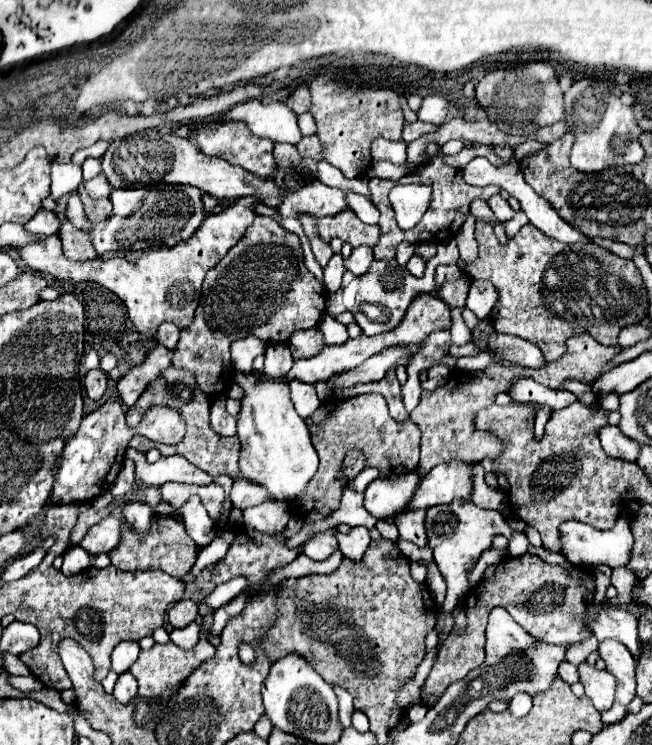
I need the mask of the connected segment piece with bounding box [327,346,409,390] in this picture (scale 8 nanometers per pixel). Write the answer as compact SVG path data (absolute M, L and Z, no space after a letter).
M389 346L379 354L373 354L369 360L365 360L365 364L343 372L341 376L333 376L331 380L327 380L329 388L335 390L335 386L341 388L351 388L357 384L365 384L365 382L375 382L381 380L385 376L385 372L391 370L391 366L401 358L401 356L409 356L409 352L401 346Z

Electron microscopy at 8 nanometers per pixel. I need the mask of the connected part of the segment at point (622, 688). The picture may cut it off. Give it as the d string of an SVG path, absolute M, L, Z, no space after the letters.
M605 639L599 643L599 656L607 664L607 670L617 678L617 694L611 710L601 714L601 722L613 724L621 722L627 714L627 706L635 696L635 660L631 652L614 639Z

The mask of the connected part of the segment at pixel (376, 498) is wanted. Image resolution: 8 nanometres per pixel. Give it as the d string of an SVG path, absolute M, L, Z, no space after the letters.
M407 472L401 476L387 476L387 478L377 478L373 480L367 490L363 492L365 508L371 516L377 520L391 518L405 510L409 504L415 486L419 482L419 474Z

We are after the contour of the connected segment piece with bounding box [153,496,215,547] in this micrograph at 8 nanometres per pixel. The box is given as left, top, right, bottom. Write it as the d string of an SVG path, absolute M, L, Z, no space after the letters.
M193 496L193 500L187 500L183 508L173 508L165 502L157 504L153 508L157 514L171 514L171 516L177 516L177 520L183 520L189 536L197 542L197 546L205 547L213 540L213 534L215 522L207 516L203 504Z

